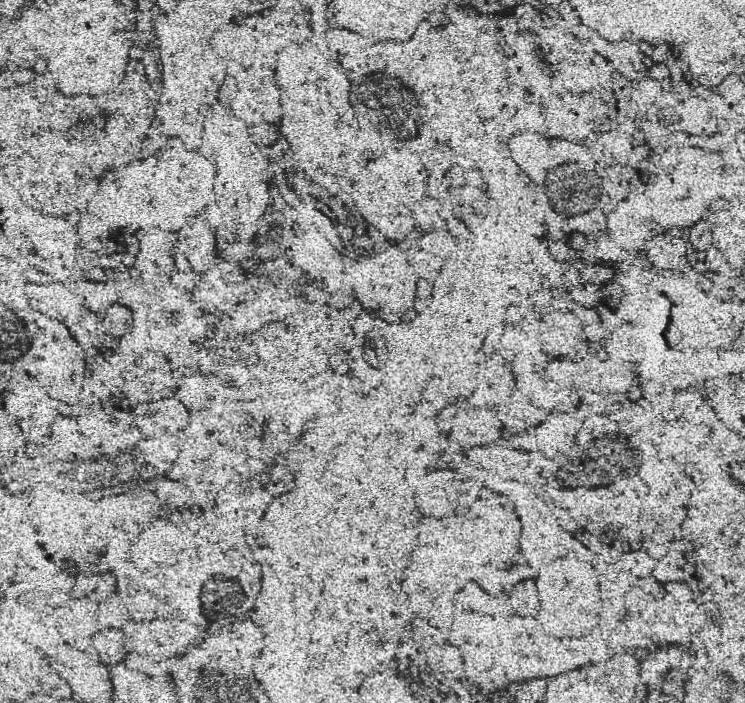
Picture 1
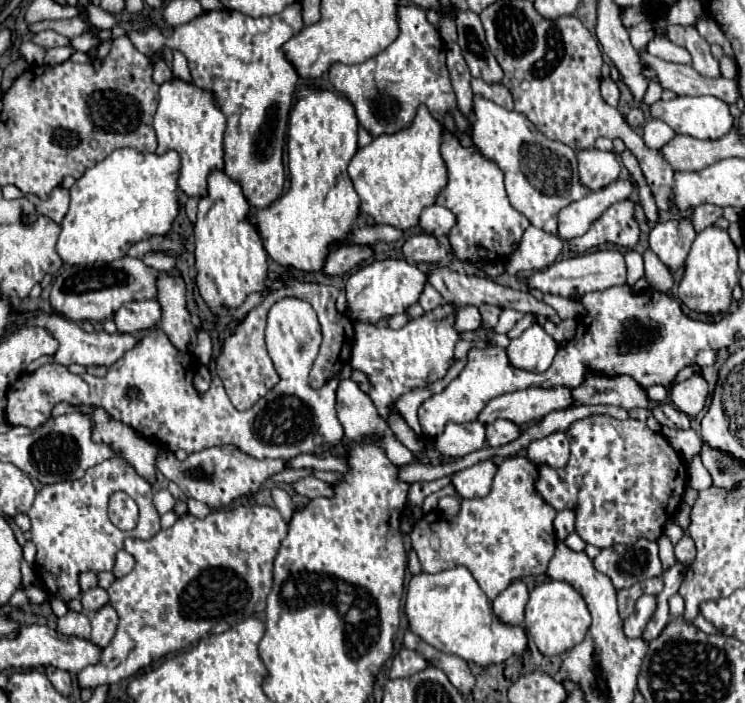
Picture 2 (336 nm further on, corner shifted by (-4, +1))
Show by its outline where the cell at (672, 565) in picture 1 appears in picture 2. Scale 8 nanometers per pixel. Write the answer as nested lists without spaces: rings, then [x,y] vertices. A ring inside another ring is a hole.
[[[685,533],[679,543],[675,545],[675,557],[679,563],[683,565],[689,565],[693,559],[695,559],[695,543],[691,541],[691,537]]]

